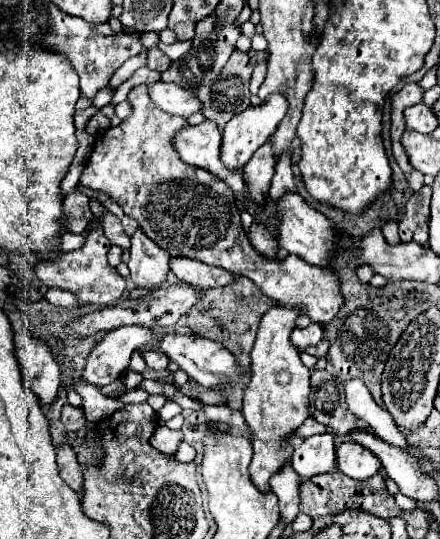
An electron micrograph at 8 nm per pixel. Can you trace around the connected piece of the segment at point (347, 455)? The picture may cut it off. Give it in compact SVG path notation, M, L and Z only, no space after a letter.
M351 440L337 446L335 456L337 456L337 468L355 480L371 478L381 468L379 460L367 448L363 448L357 442L351 442Z

